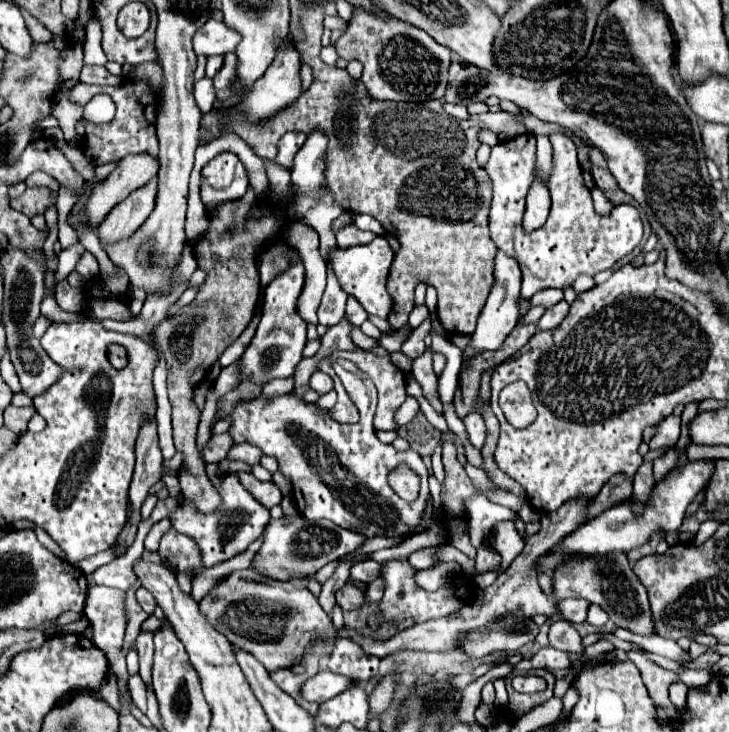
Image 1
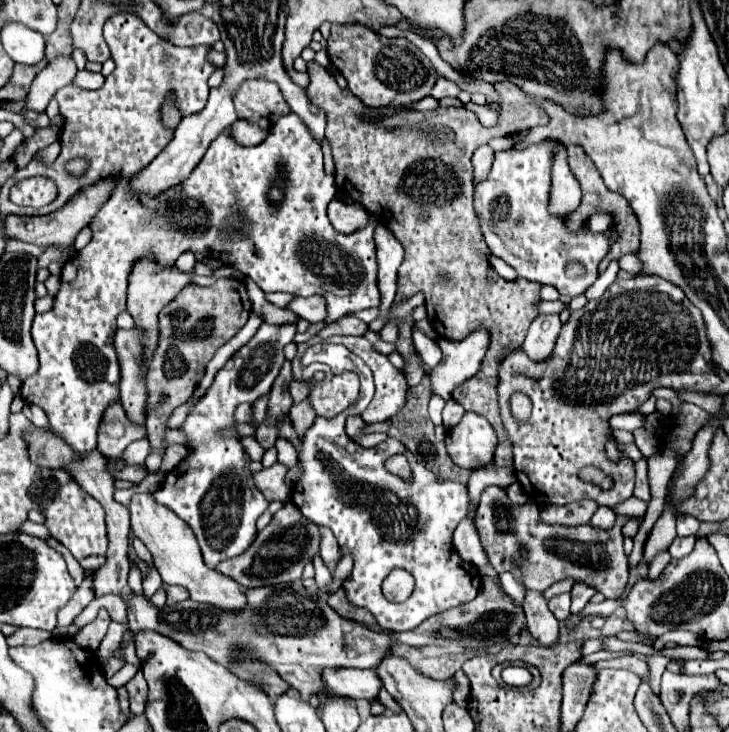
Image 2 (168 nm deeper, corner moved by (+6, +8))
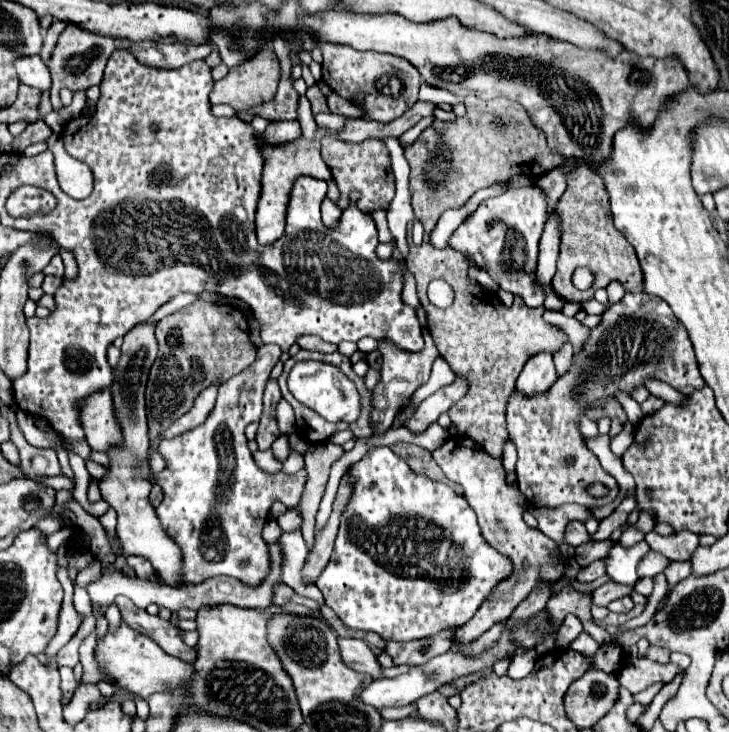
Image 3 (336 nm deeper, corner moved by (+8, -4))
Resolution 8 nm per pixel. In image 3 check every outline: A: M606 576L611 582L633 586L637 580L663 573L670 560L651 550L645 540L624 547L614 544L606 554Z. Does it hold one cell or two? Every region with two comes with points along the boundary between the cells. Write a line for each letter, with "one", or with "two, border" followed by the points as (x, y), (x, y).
A: two, border (650, 548), (637, 563), (636, 572), (639, 578)

